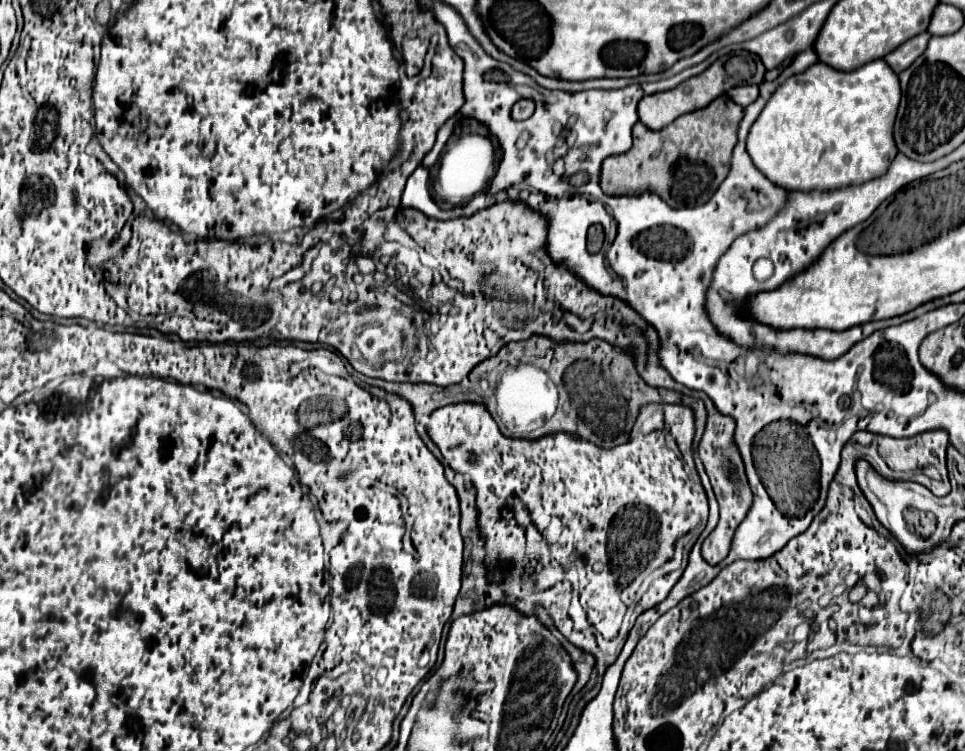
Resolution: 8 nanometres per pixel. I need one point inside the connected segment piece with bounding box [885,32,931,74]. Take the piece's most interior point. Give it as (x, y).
(906, 54)

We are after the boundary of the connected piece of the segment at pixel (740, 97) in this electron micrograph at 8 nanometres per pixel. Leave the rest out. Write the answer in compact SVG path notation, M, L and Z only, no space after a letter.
M735 86L735 88L731 88L727 94L733 98L733 102L737 102L737 104L741 104L741 106L745 108L745 106L749 106L751 102L757 100L759 88L757 88L757 86Z

